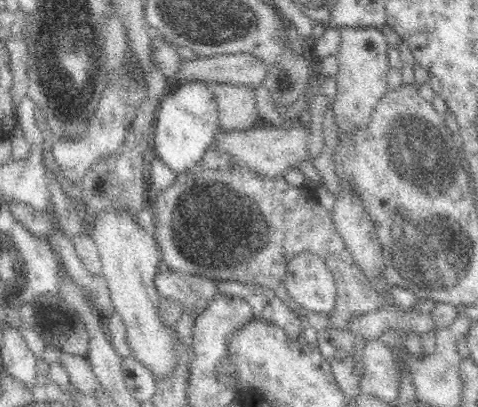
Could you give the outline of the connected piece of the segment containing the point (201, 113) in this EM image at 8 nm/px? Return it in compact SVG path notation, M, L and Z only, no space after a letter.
M188 82L180 87L174 94L167 95L159 103L157 116L155 117L152 144L160 155L162 162L174 169L174 172L182 176L191 166L194 166L202 158L209 148L214 136L220 132L216 99L213 92L209 91L205 82Z

